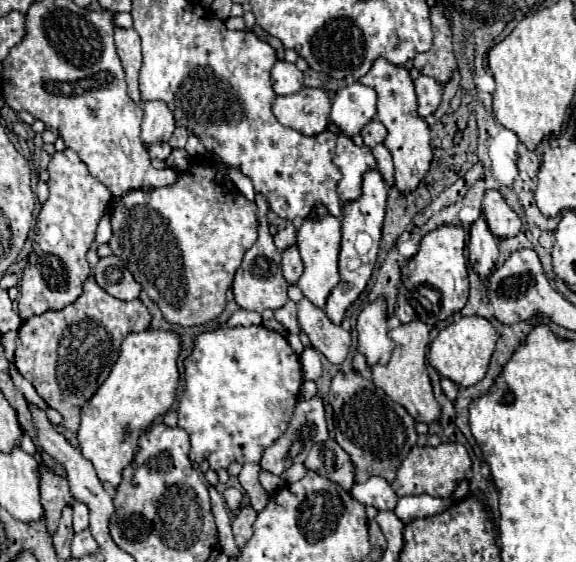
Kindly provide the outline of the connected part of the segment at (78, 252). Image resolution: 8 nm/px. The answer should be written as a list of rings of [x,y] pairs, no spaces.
[[[72,149],[56,151],[48,165],[48,173],[50,197],[36,217],[32,253],[20,281],[18,305],[24,319],[40,315],[48,309],[62,309],[80,297],[82,283],[90,275],[86,251],[90,249],[96,237],[98,221],[106,213],[106,205],[112,199],[106,185],[90,175],[84,161]]]

